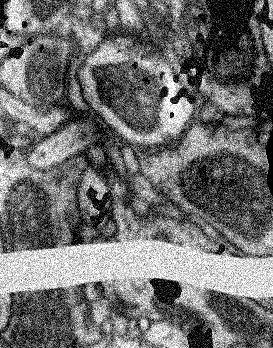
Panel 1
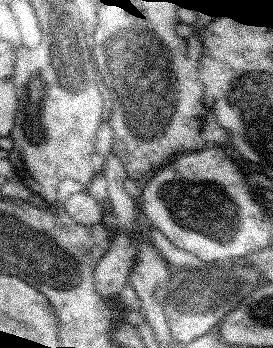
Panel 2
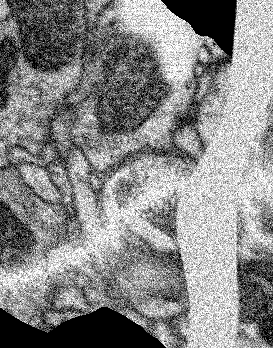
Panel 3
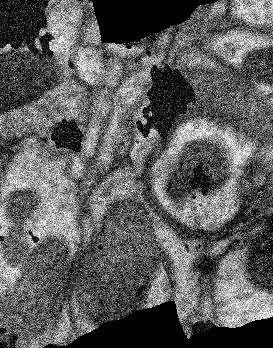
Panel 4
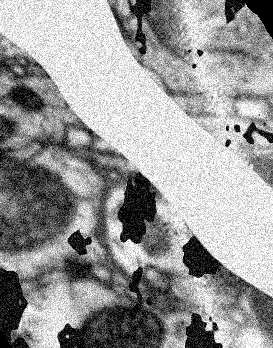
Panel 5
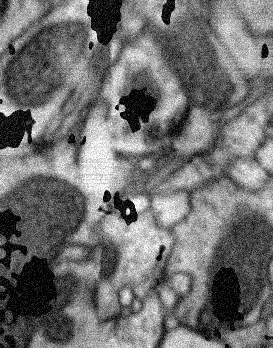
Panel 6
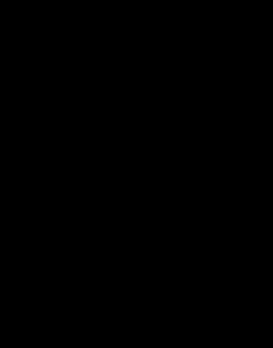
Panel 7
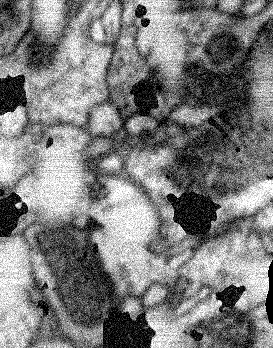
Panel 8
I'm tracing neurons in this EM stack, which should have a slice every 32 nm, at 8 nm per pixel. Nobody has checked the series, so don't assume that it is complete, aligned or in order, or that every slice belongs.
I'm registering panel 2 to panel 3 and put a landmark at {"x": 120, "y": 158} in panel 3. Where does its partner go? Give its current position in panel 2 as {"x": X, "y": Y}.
{"x": 158, "y": 163}

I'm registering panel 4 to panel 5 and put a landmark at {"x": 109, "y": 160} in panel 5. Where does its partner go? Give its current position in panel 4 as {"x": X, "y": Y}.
{"x": 106, "y": 147}

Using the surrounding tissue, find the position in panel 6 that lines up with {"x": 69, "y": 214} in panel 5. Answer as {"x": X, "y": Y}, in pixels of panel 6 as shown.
{"x": 74, "y": 189}

